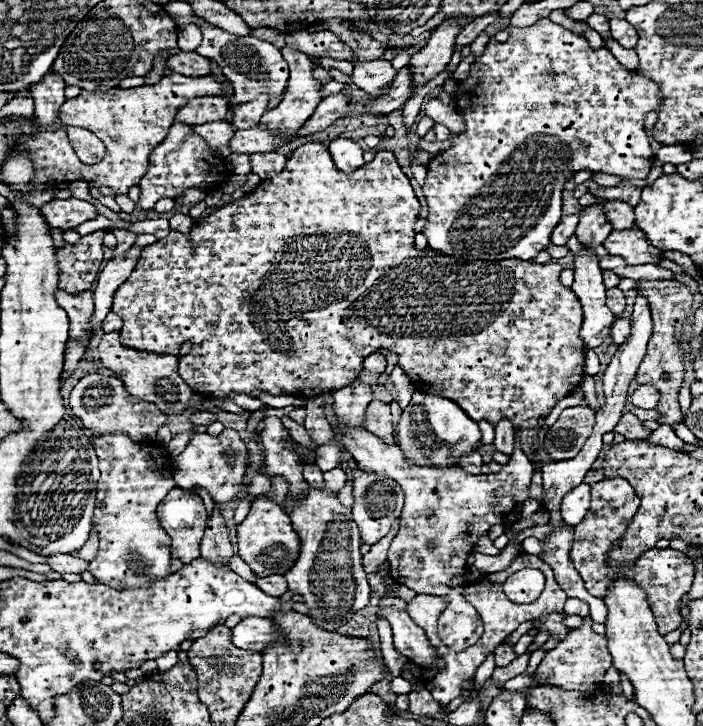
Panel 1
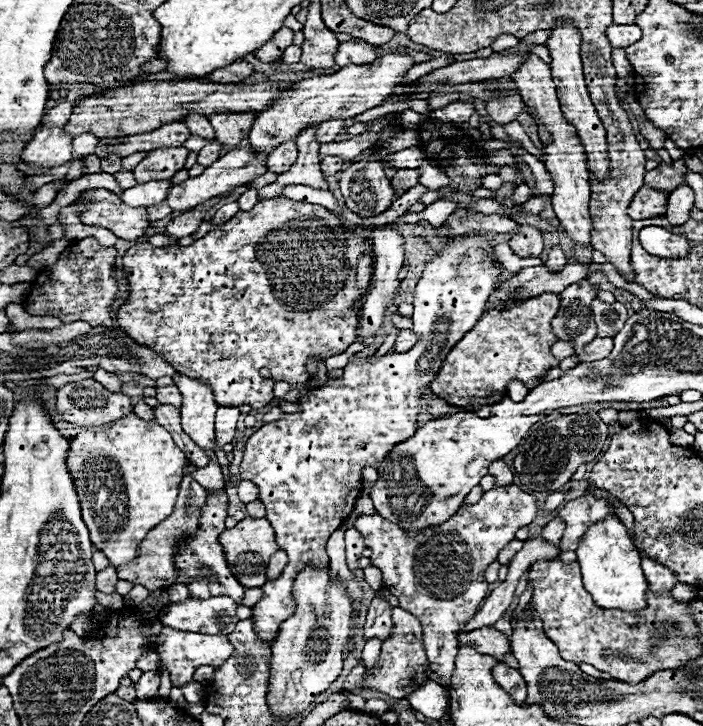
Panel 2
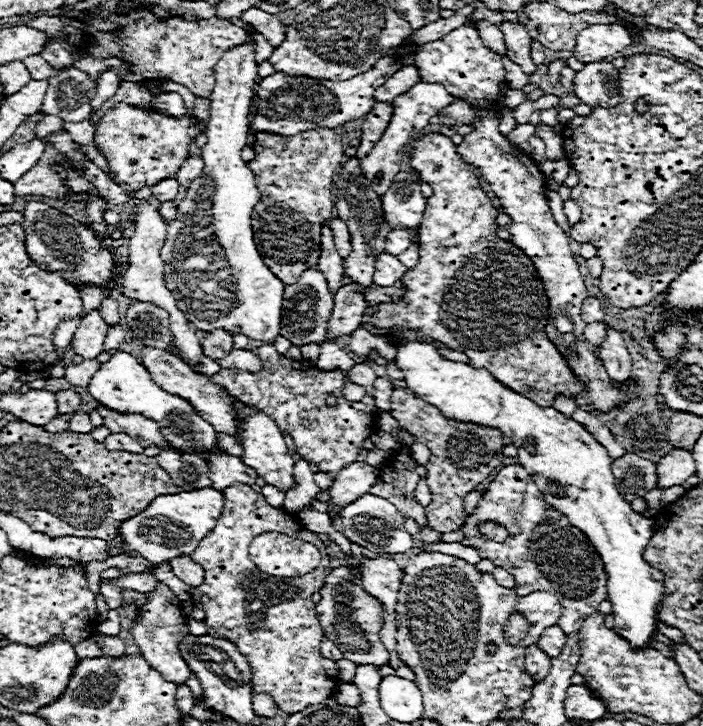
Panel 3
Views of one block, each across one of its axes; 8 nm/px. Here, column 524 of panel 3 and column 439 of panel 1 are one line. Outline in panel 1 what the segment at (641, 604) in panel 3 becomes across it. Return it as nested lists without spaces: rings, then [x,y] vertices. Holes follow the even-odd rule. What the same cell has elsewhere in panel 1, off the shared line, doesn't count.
[[[416,392],[412,396],[412,402],[402,410],[400,422],[396,426],[396,444],[408,458],[408,464],[416,464],[416,466],[454,468],[458,464],[452,464],[450,458],[472,452],[474,446],[480,446],[480,438],[482,434],[478,424],[470,416],[466,416],[466,412],[458,404],[422,392]]]

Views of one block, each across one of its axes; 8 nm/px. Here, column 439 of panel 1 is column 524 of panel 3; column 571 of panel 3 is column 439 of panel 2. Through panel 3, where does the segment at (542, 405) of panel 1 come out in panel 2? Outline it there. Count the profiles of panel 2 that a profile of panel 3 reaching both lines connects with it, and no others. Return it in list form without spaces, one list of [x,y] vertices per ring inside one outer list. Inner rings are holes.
[[[544,292],[522,302],[508,302],[500,310],[488,310],[448,352],[436,378],[430,382],[430,390],[452,406],[476,412],[482,406],[498,404],[506,396],[506,388],[512,380],[524,382],[528,390],[536,388],[546,372],[560,364],[550,352],[558,340],[552,332],[552,318],[558,308],[560,296]]]

